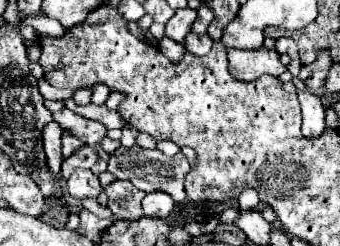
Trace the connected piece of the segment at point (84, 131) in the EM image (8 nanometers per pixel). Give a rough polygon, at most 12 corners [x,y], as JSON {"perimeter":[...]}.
{"perimeter":[[70,109],[54,113],[54,121],[84,145],[99,158],[109,154],[100,147],[106,137],[102,123],[84,119]]}

